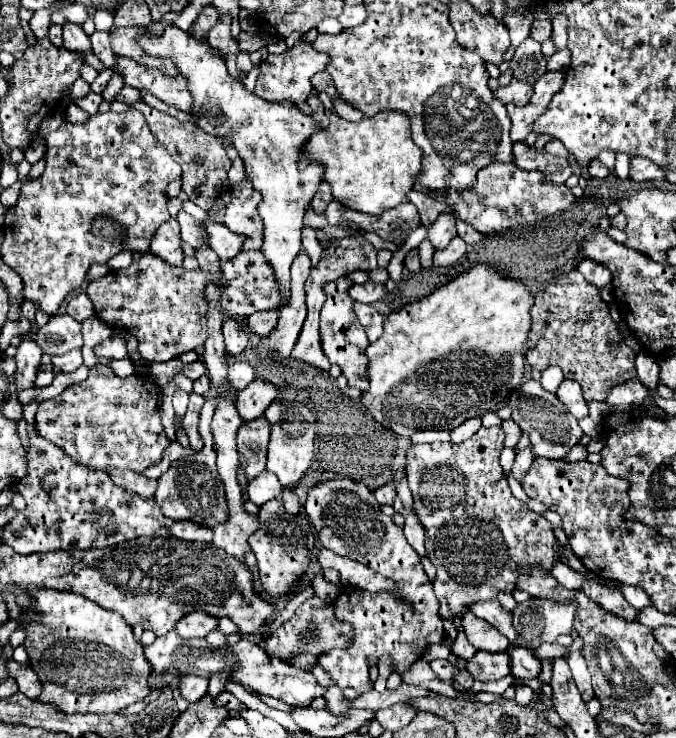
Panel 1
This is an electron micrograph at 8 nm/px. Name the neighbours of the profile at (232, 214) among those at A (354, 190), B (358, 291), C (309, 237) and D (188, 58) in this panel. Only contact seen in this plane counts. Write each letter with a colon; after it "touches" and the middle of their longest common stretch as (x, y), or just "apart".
A: apart
B: apart
C: apart
D: touches (256, 210)

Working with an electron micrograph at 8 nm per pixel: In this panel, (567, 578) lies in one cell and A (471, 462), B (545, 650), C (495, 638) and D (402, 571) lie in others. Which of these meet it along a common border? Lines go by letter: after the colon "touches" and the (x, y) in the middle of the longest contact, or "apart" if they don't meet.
A: touches (554, 565)
B: apart
C: apart
D: apart

